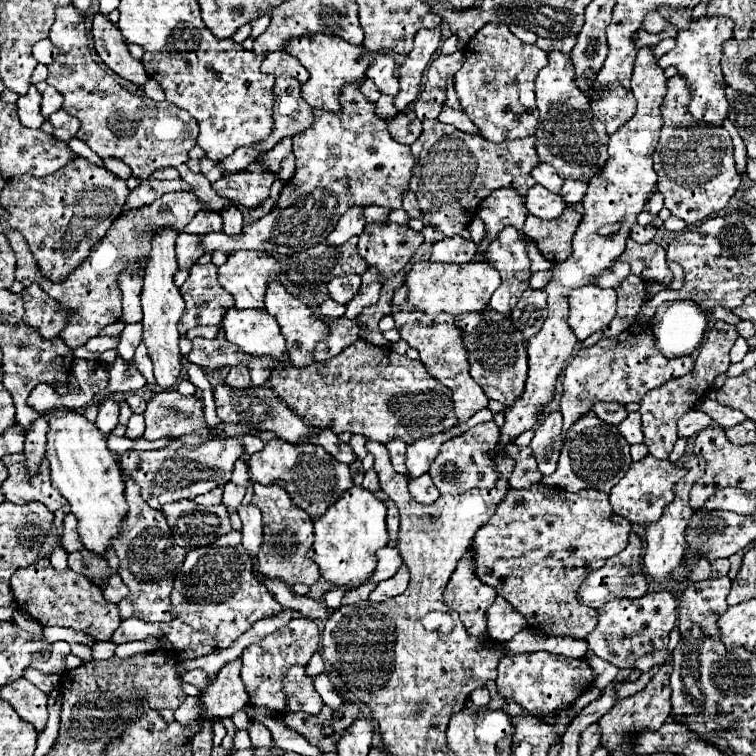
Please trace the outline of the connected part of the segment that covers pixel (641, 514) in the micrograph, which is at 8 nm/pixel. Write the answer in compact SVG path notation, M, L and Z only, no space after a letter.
M648 454L644 460L632 464L630 470L626 472L626 476L612 488L612 492L610 492L610 504L612 504L612 508L614 508L614 512L618 516L624 516L632 524L644 526L648 522L656 522L662 516L664 508L674 500L672 486L684 474L686 474L686 468L674 466L668 460L658 460L658 458L654 458L654 456Z

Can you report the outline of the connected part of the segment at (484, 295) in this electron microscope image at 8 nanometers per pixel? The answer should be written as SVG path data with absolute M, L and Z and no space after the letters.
M416 262L392 298L392 318L396 320L400 336L420 352L420 362L426 366L428 374L452 390L458 422L466 422L478 410L484 410L488 406L488 398L468 374L470 364L466 360L466 350L462 346L462 336L454 324L454 318L462 312L480 312L488 304L498 284L498 270L486 262Z

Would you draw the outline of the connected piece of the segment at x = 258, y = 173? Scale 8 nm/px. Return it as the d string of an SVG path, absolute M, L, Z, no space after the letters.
M254 160L242 172L224 174L224 178L212 188L218 192L218 196L228 198L238 206L254 208L262 200L266 200L274 180L276 180L276 174L264 168L258 160Z

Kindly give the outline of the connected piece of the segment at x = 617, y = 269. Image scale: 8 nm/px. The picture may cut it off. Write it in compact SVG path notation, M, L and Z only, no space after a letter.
M616 262L612 268L608 268L608 270L604 270L600 276L598 276L598 286L602 286L602 288L618 288L620 286L620 280L622 278L626 278L626 274L630 272L630 268L628 268L628 264L626 262Z

